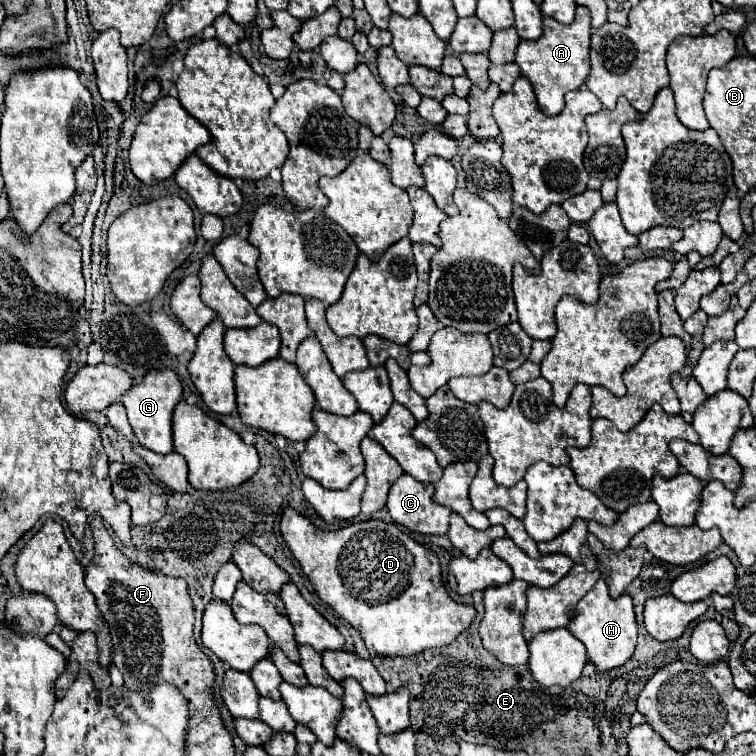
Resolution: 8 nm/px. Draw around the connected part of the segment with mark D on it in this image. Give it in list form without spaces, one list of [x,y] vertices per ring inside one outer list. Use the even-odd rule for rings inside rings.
[[[286,508],[280,530],[304,574],[314,584],[318,596],[362,634],[370,656],[414,656],[428,648],[442,648],[464,632],[476,618],[474,606],[458,604],[448,596],[442,584],[438,556],[414,542],[392,522],[386,524],[380,520],[366,520],[340,530],[324,532],[294,508]]]

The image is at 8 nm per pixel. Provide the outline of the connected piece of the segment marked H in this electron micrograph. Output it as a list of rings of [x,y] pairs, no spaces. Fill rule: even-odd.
[[[602,574],[600,580],[594,584],[594,588],[578,602],[574,616],[566,628],[586,646],[588,658],[592,664],[596,664],[598,672],[606,672],[606,670],[622,666],[626,660],[632,658],[632,654],[636,650],[638,624],[636,624],[636,616],[634,616],[632,598],[628,594],[612,598],[608,594],[606,574]]]

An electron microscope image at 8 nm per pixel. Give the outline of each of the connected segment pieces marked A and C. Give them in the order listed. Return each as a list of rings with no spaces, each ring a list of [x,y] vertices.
[[[578,6],[572,24],[544,18],[544,34],[538,40],[520,40],[516,64],[520,66],[522,76],[532,82],[540,110],[546,116],[560,114],[564,108],[564,94],[580,88],[590,72],[590,10]]]
[[[404,474],[398,482],[392,484],[386,508],[396,524],[420,534],[440,536],[448,532],[448,518],[452,510],[436,504],[432,500],[432,494],[432,484],[422,484]]]

